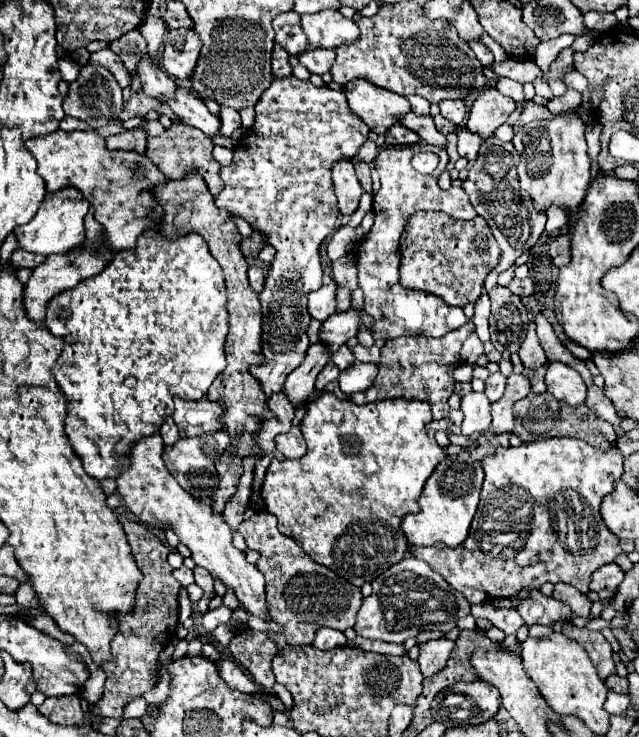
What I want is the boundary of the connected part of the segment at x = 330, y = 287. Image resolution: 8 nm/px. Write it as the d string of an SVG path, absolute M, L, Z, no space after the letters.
M331 282L331 284L321 286L319 290L309 294L309 314L311 314L311 318L325 322L331 314L335 314L335 290L337 290L337 284Z

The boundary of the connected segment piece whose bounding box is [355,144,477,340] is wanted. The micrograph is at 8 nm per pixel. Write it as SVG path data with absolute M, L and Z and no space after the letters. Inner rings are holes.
M419 144L419 146L407 146L407 148L393 148L385 146L379 150L379 156L375 158L375 170L381 176L381 188L373 196L373 212L375 212L375 224L365 236L363 242L357 244L357 268L359 268L359 288L365 292L365 306L363 310L375 318L375 328L371 330L373 338L391 340L397 336L431 336L439 338L451 330L457 330L467 322L467 316L463 308L453 308L445 304L437 296L429 296L427 292L417 290L405 290L399 284L399 238L405 230L405 224L409 224L409 216L417 210L443 210L455 216L457 220L473 220L477 212L473 210L469 196L461 188L449 188L443 192L437 186L439 174L445 170L449 162L447 150ZM415 152L435 152L439 156L439 166L433 174L421 174L411 166L411 158Z

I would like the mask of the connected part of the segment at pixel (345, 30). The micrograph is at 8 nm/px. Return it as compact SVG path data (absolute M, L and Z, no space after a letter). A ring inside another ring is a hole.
M331 8L301 16L301 26L313 48L337 48L359 36L357 24Z

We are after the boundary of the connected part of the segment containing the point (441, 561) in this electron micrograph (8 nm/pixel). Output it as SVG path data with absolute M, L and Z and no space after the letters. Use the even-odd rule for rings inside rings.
M549 438L509 448L499 446L495 454L483 458L481 464L485 470L485 482L467 540L455 548L455 554L437 542L433 546L411 546L411 556L431 564L431 568L471 604L481 604L489 598L517 596L523 588L539 590L545 582L565 582L587 594L591 572L613 562L621 554L619 538L605 528L599 514L601 500L613 492L615 482L623 474L621 450L613 448L603 452L577 438Z

